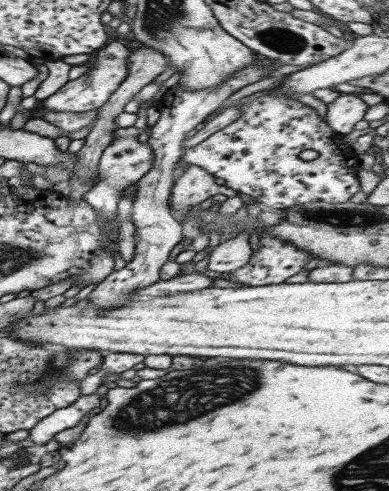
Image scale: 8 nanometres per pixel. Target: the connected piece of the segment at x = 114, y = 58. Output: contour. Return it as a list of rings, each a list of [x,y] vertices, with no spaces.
[[[110,37],[98,51],[92,54],[92,67],[81,77],[73,80],[67,80],[55,93],[41,100],[41,109],[45,111],[69,111],[69,113],[79,113],[80,111],[89,111],[101,107],[116,87],[125,79],[127,73],[127,64],[125,59],[130,51],[119,42],[119,38]]]

